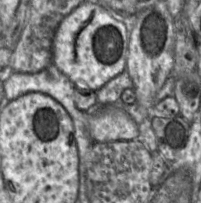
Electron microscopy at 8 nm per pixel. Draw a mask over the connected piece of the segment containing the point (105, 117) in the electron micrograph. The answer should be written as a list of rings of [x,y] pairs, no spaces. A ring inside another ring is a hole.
[[[103,106],[88,114],[87,130],[94,142],[135,140],[139,137],[139,125],[124,110]]]

